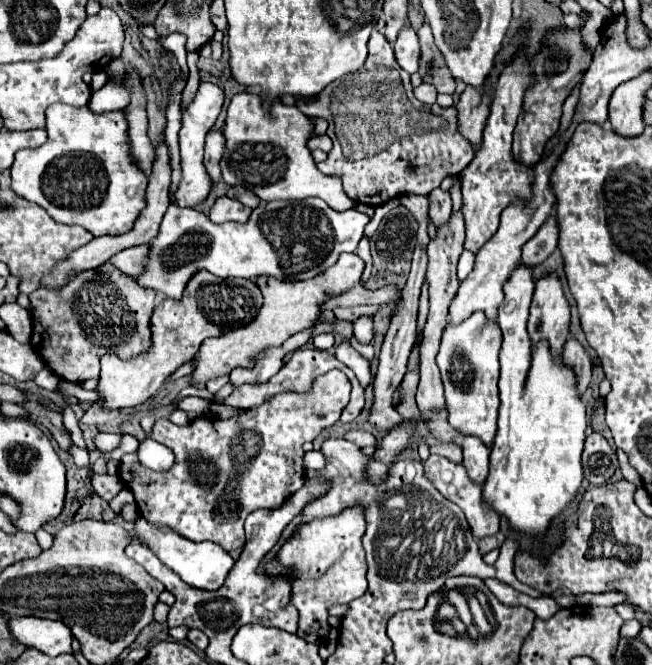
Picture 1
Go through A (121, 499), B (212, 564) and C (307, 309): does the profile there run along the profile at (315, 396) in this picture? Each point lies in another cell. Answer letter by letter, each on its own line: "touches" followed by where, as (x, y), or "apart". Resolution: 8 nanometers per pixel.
A: touches (130, 491)
B: touches (182, 535)
C: apart

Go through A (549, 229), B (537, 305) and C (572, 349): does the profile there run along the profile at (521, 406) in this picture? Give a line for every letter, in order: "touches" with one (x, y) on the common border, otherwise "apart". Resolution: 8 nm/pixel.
A: touches (527, 263)
B: touches (527, 327)
C: touches (575, 372)

